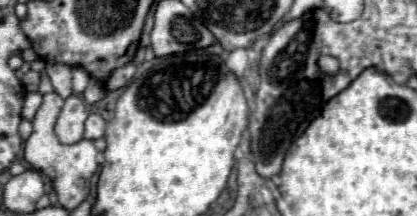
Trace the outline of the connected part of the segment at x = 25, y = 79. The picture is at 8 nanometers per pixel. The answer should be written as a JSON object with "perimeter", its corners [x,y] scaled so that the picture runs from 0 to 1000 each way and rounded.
{"perimeter":[[[72,324],[72,333],[62,333],[53,352],[53,389],[58,389],[62,426],[86,426],[91,417],[91,380],[96,380],[96,343],[82,333],[82,324]]]}

